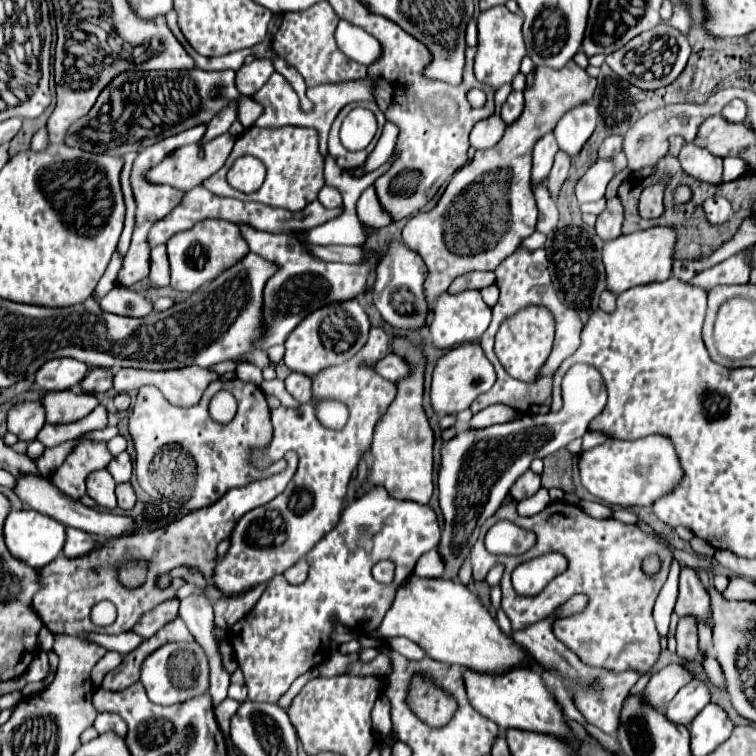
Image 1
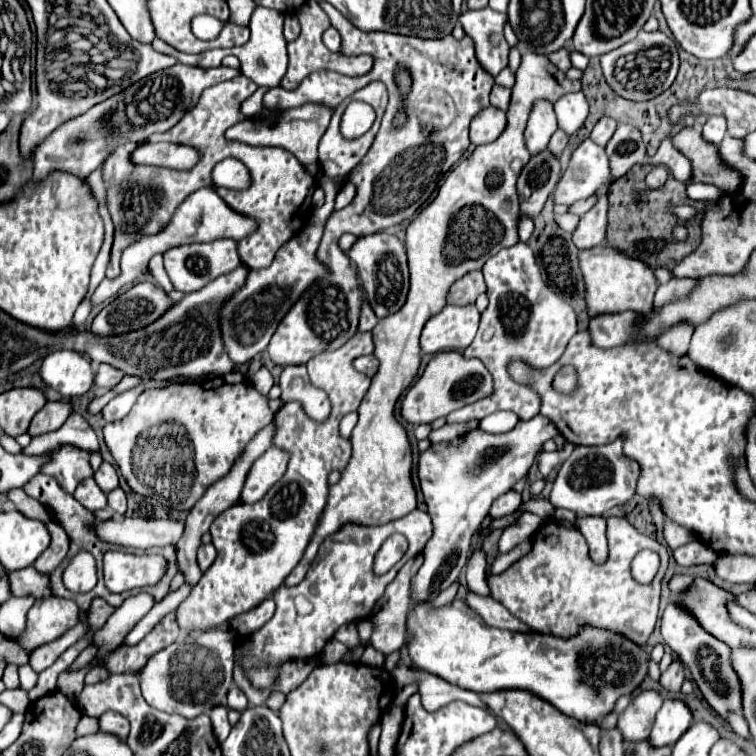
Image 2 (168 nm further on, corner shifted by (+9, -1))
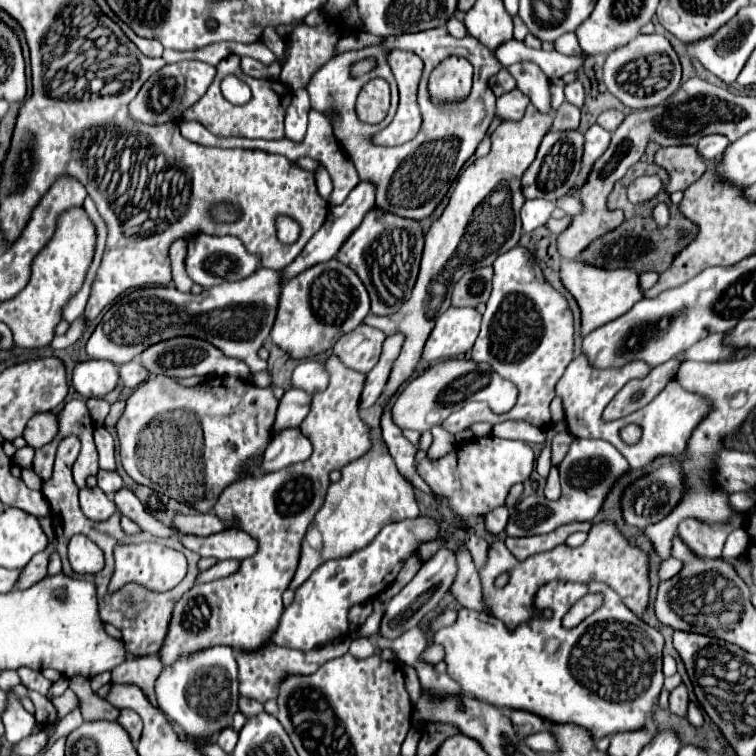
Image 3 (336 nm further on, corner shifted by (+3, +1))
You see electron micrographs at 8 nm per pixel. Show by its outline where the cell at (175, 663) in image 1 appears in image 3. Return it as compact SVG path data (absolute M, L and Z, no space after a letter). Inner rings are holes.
M212 647L206 651L200 651L196 655L188 655L186 659L180 659L178 663L164 667L156 681L156 697L160 709L172 717L186 735L194 739L208 739L216 733L220 733L224 727L232 723L232 715L238 711L238 667L236 667L236 657L232 655L234 649L230 647Z

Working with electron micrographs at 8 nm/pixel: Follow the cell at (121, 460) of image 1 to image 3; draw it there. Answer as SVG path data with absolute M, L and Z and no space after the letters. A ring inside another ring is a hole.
M98 471L96 479L98 479L98 487L100 487L108 497L112 497L118 489L124 487L122 477L120 477L116 471Z

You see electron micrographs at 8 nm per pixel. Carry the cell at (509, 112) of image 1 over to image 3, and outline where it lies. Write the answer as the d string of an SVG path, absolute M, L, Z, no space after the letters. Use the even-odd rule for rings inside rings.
M500 69L500 71L490 79L490 87L492 87L494 95L500 97L500 95L512 91L512 89L516 87L516 81L512 79L512 75L510 75L506 69Z

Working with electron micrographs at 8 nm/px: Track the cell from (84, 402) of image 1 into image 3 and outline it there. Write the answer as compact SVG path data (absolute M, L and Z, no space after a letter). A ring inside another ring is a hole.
M40 413L36 417L32 417L24 429L24 439L30 447L40 449L46 443L50 443L54 439L54 435L58 433L58 421L54 413Z

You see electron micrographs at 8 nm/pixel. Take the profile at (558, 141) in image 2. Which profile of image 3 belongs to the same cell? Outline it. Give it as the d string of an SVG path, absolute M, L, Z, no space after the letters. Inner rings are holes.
M564 101L556 115L554 115L554 125L552 129L554 131L566 131L566 129L578 129L578 123L580 123L580 109L578 107L572 107L572 103Z

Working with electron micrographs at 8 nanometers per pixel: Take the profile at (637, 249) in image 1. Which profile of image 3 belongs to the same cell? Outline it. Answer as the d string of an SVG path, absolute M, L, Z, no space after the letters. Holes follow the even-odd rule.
M572 259L572 261L564 261L560 265L560 281L570 291L570 295L576 299L576 303L580 307L582 337L586 337L596 327L624 315L626 311L632 309L632 305L636 301L642 299L642 291L638 287L638 273L628 271L628 269L606 271L606 269L598 269L598 267L580 263L578 259Z

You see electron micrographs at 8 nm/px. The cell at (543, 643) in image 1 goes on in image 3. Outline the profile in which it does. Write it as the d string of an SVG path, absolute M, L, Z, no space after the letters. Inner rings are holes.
M460 543L456 547L452 547L454 555L456 555L456 563L458 563L458 571L456 571L456 579L450 587L450 595L468 609L476 609L476 611L484 611L484 603L482 603L482 587L480 587L480 577L478 571L474 567L472 555L466 547L466 543Z

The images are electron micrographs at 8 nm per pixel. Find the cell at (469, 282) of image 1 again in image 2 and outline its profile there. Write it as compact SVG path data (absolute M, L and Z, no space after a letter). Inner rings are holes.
M472 271L464 275L462 279L454 281L454 285L448 291L446 301L452 305L468 305L474 303L480 293L486 291L486 283L482 277L482 271Z

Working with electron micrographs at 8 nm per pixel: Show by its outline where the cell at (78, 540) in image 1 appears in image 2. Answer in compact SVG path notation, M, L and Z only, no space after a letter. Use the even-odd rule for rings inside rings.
M56 521L48 523L48 531L52 535L52 543L42 553L42 557L38 557L38 561L34 561L34 567L40 573L52 573L64 561L64 557L68 553L68 547L70 547L70 539L66 537L66 531Z

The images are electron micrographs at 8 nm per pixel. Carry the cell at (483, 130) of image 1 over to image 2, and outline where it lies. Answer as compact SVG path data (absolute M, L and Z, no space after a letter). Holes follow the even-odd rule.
M494 107L482 109L470 123L470 141L474 145L492 143L506 127L506 113Z

